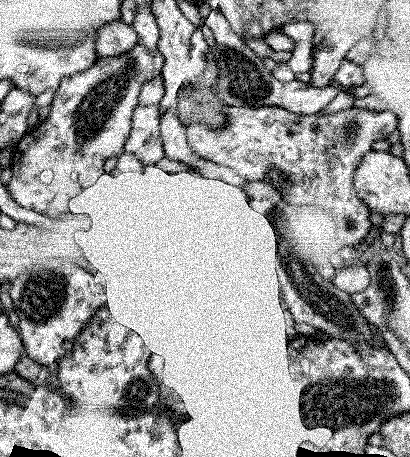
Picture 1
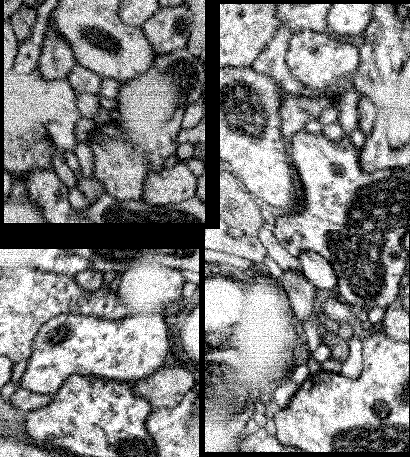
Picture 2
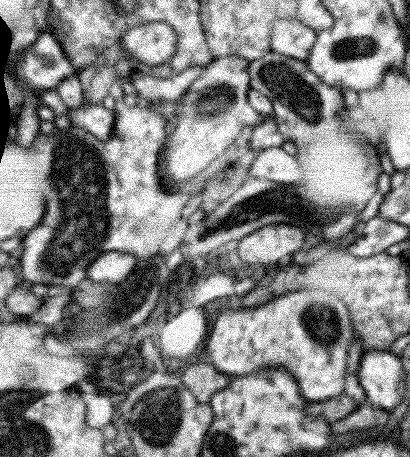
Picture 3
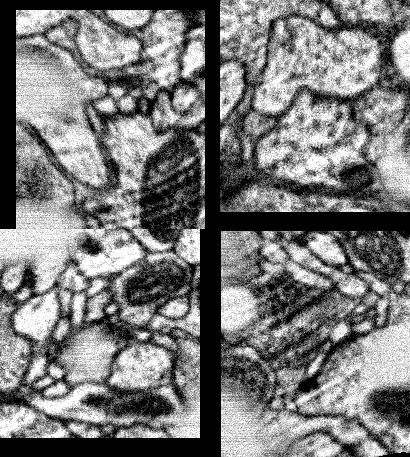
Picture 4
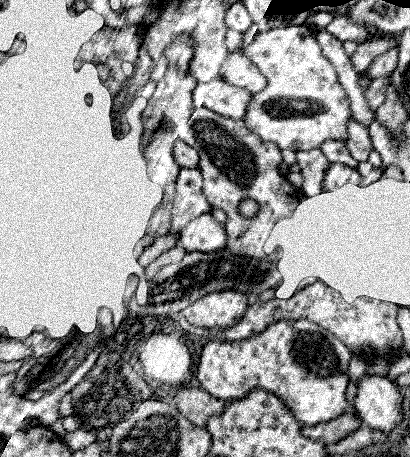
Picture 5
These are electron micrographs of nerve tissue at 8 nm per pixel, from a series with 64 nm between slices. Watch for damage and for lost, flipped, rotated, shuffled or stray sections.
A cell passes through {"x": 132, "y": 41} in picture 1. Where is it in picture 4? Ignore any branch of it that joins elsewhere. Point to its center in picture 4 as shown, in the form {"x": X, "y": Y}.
{"x": 156, "y": 229}

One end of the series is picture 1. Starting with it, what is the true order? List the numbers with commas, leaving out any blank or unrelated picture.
1, 5, 3, 2, 4

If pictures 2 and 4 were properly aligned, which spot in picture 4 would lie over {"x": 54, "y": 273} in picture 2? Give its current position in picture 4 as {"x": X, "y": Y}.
{"x": 45, "y": 416}

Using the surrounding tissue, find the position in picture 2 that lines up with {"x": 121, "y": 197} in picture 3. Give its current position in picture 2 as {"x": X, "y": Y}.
{"x": 334, "y": 220}

